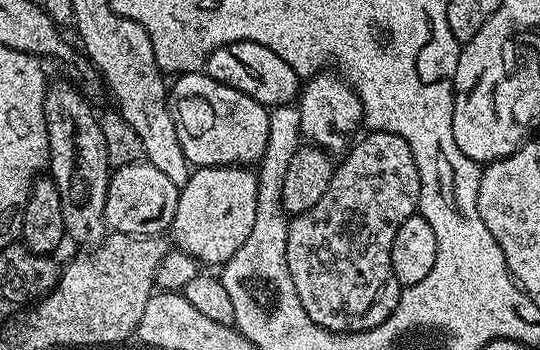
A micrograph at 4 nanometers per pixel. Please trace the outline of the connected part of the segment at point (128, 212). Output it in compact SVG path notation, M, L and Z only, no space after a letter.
M140 161L116 168L108 178L104 222L111 231L130 235L162 234L171 226L180 188L151 163Z

